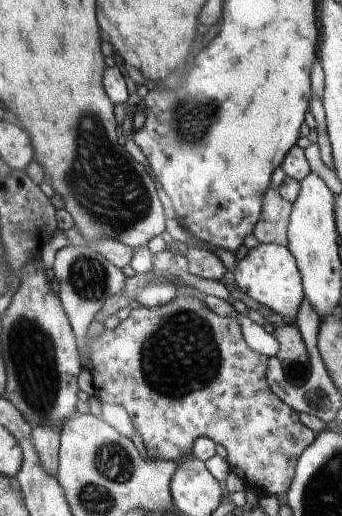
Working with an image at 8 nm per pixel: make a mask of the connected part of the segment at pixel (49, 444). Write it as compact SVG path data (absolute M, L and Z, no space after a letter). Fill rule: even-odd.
M61 426L33 427L33 444L41 458L42 467L56 476L59 462Z

